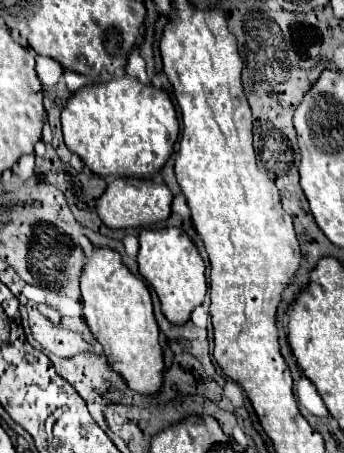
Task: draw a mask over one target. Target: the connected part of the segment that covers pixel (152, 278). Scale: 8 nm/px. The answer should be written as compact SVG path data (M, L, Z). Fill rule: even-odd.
M142 228L140 230L140 252L138 252L138 268L140 274L152 284L156 290L162 312L172 324L184 324L190 318L190 312L204 302L206 296L206 266L202 262L202 256L190 236L178 228Z

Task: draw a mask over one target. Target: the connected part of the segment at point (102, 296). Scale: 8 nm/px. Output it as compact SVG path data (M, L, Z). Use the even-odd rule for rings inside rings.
M94 246L92 254L84 260L80 290L84 302L84 320L96 340L104 346L108 364L122 374L132 390L140 394L158 392L162 384L164 358L158 342L160 330L154 320L148 286L128 270L116 250L108 246Z

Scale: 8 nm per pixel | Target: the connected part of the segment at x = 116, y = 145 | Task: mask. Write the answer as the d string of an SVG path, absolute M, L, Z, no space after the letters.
M128 74L112 78L110 82L98 82L82 86L68 98L68 104L62 110L62 132L66 146L82 158L82 162L100 176L120 174L120 176L152 176L156 174L172 154L176 136L178 136L178 118L174 104L166 90L156 88L154 84L142 84L138 78Z

